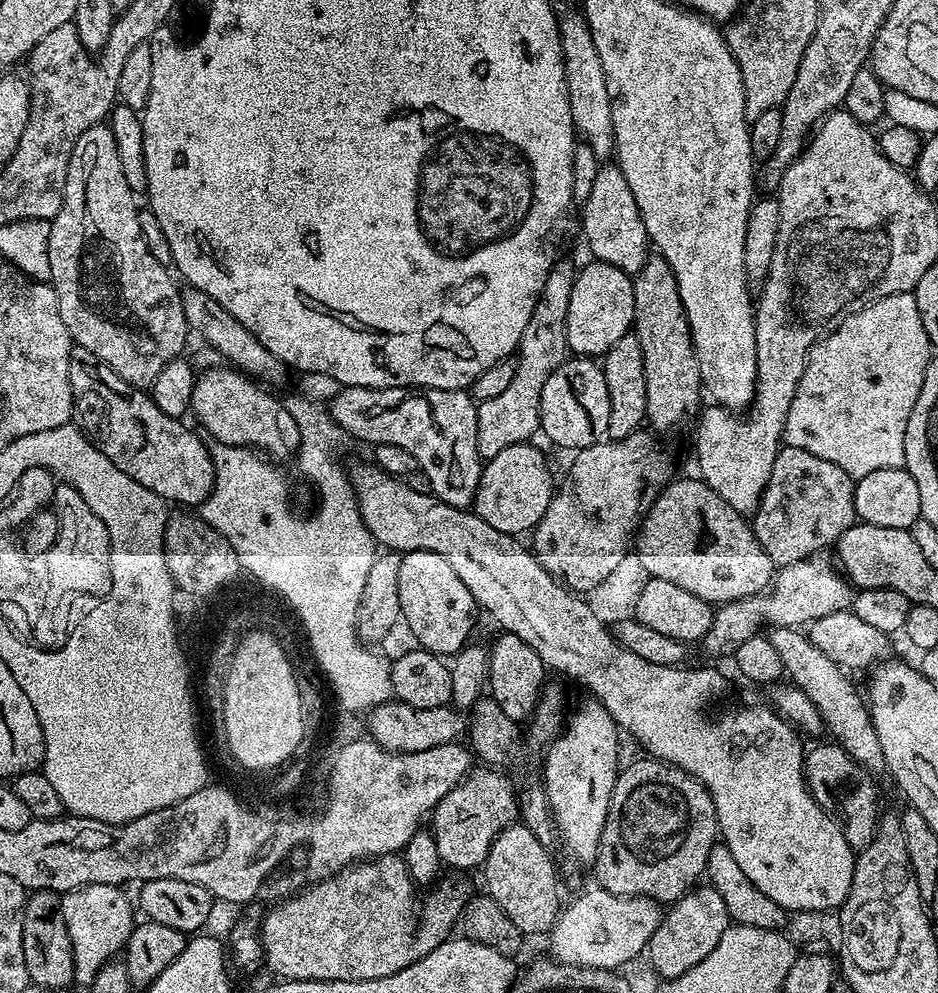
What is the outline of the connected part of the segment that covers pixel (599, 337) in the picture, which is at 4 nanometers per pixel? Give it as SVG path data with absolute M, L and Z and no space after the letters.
M593 259L591 263L577 271L574 290L570 290L570 310L566 314L568 350L576 356L603 358L618 338L633 331L633 277L601 260Z

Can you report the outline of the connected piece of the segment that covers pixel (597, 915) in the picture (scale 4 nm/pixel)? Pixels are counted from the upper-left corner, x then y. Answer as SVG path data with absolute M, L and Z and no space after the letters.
M592 886L557 916L550 933L551 955L564 964L623 969L623 964L647 949L654 930L658 930L661 915L661 905L647 896L619 896Z

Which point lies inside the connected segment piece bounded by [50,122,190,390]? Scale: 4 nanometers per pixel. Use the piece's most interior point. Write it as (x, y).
(119, 302)

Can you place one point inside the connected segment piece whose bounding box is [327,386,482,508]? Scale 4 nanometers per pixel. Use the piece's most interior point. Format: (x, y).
(440, 427)

